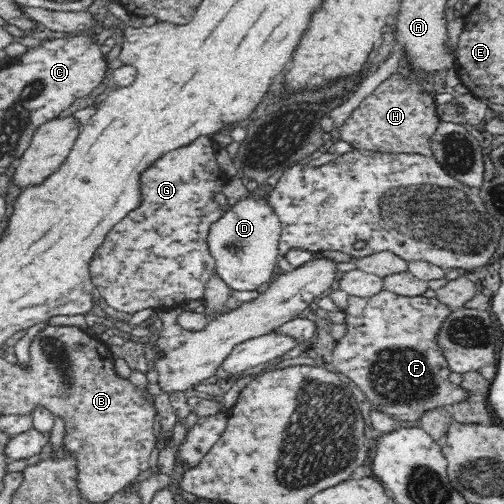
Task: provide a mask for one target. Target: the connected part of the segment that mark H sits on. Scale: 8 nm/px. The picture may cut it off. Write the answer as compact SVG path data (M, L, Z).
M392 73L352 110L337 134L356 150L433 156L429 142L440 121L434 101L428 86L422 87L402 73Z

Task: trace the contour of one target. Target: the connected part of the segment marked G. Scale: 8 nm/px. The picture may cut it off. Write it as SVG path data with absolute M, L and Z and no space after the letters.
M200 136L190 144L152 160L146 172L140 172L140 206L108 232L90 260L92 285L112 310L138 312L152 308L175 311L188 300L204 298L206 285L215 275L214 259L208 252L206 240L211 224L223 214L221 206L213 201L213 193L220 191L227 182L226 174L218 167L214 157L217 148L210 137Z

